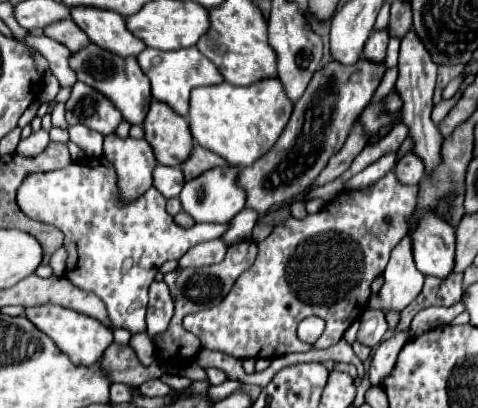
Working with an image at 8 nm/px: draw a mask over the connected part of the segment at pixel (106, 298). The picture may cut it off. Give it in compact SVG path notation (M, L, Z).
M104 157L80 159L64 169L30 175L26 183L22 183L22 187L18 189L18 205L30 219L56 225L64 233L64 247L68 249L66 277L70 277L70 281L78 289L90 291L104 301L114 327L124 327L130 333L138 333L146 329L144 317L148 305L148 287L154 281L158 267L168 259L178 261L196 243L222 237L228 231L230 223L196 223L190 229L180 227L174 223L174 217L166 213L166 199L158 195L154 187L146 191L146 195L142 195L138 203L118 205L114 199L114 183L114 167L110 167Z

